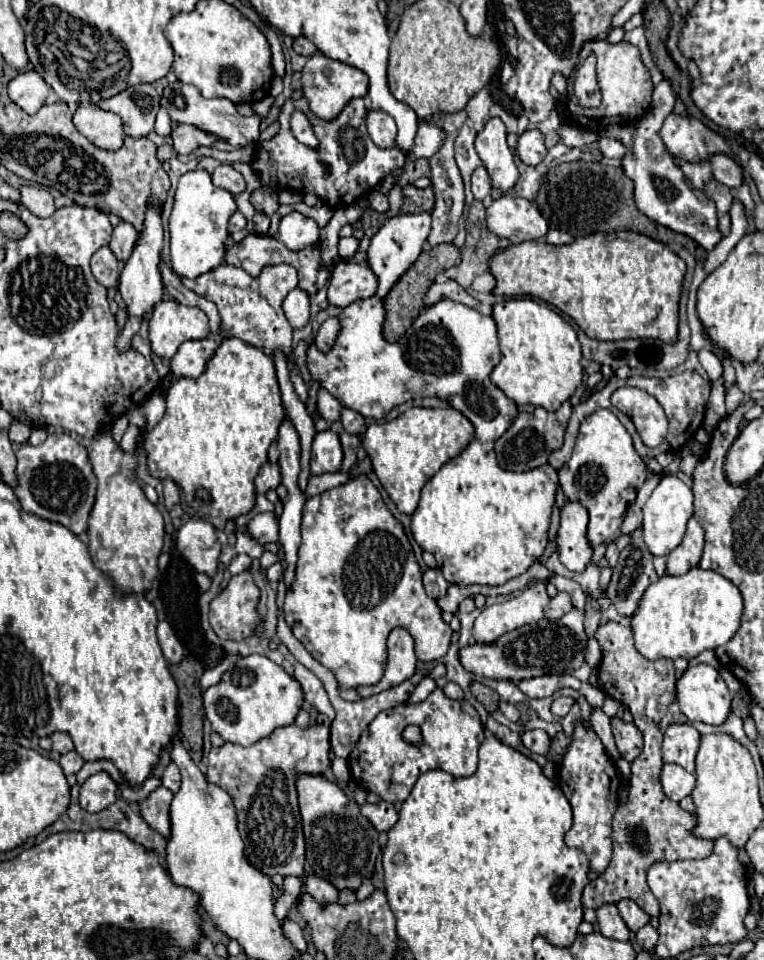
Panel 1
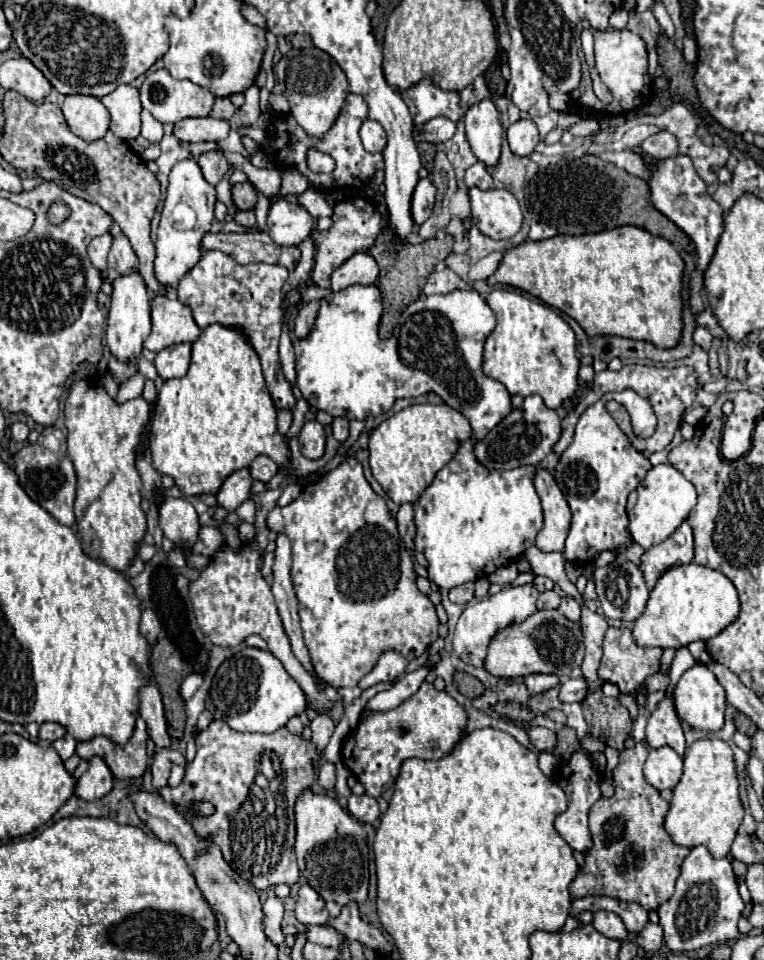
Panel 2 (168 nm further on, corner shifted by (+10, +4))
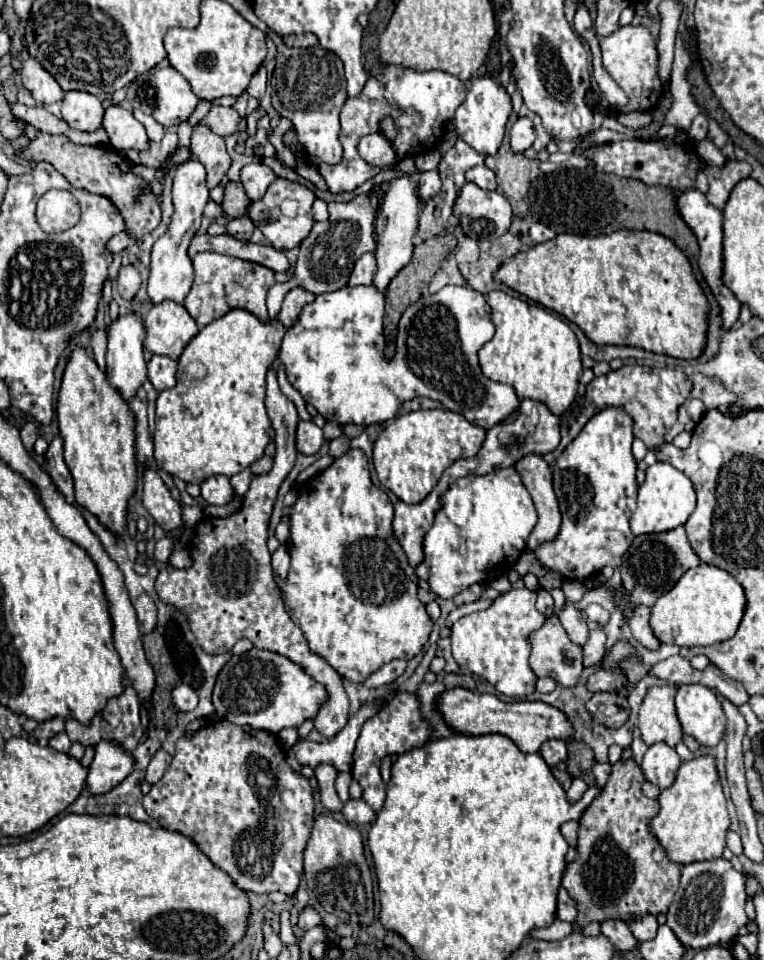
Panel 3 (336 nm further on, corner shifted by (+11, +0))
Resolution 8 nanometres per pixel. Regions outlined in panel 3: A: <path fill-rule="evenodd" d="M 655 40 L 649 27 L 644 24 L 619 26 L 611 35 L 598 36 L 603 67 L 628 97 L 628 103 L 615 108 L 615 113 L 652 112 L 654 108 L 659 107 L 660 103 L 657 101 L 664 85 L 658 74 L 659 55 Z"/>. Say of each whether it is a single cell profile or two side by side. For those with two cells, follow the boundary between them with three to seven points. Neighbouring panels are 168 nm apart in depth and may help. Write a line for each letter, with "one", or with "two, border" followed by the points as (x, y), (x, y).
A: one

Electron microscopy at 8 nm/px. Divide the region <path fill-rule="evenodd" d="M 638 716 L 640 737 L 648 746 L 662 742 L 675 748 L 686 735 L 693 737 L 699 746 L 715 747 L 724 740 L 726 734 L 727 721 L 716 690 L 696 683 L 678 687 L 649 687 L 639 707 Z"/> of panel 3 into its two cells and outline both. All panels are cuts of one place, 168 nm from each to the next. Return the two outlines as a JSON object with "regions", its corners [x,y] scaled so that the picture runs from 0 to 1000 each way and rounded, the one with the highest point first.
{"regions":[[[[894,713],[886,716],[884,726],[885,743],[898,767],[904,767],[915,777],[936,778],[948,771],[952,751],[937,719],[916,713]]],[[[872,714],[853,715],[844,721],[836,736],[835,759],[848,777],[866,773],[884,779],[895,768],[885,743],[885,719],[886,716]]]]}

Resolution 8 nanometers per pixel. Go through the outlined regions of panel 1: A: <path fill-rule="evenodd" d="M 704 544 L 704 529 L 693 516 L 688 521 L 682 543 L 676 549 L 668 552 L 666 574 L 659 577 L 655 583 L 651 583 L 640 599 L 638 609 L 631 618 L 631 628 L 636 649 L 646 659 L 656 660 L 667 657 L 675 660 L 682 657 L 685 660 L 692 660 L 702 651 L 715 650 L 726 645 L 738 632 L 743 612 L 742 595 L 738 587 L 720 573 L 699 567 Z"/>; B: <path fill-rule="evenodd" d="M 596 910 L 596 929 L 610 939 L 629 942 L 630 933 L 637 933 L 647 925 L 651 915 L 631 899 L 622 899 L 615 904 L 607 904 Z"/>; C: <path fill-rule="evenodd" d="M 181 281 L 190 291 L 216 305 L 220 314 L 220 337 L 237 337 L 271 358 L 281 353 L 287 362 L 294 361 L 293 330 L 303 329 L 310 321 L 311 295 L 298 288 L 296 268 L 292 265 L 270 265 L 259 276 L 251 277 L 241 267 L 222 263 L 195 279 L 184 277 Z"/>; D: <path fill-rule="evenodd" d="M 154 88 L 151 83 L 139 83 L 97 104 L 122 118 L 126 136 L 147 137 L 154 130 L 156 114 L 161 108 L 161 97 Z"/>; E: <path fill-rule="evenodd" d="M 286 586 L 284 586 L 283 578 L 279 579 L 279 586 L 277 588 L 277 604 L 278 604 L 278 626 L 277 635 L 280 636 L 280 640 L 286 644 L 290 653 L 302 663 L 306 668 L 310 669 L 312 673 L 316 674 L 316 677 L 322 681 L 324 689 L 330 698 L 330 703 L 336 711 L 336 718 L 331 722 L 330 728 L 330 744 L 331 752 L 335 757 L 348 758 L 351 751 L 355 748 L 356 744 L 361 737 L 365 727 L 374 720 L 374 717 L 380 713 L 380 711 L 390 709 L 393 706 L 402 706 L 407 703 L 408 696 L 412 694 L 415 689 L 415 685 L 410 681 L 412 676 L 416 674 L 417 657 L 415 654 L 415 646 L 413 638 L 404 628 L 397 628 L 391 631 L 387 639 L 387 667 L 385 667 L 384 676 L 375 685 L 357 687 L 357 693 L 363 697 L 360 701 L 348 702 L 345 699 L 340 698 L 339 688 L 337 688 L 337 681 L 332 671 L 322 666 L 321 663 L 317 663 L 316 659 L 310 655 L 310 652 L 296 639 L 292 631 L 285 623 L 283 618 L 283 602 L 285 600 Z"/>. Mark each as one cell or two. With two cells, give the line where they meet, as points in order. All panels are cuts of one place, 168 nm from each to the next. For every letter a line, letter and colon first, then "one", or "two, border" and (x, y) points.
A: two, border (698, 566), (690, 568), (683, 574), (665, 574)
B: two, border (615, 904), (619, 916), (631, 931)
C: two, border (297, 287), (281, 302), (285, 318), (293, 329)
D: one
E: two, border (409, 680), (403, 680), (394, 686), (363, 698)

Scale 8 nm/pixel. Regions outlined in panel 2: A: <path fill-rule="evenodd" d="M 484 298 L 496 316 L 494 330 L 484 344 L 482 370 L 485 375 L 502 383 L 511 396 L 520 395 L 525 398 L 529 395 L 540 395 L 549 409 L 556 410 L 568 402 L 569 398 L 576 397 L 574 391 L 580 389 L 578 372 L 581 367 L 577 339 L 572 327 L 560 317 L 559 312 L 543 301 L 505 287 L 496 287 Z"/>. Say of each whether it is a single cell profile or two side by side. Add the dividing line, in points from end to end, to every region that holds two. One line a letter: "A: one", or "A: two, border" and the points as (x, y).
A: one

